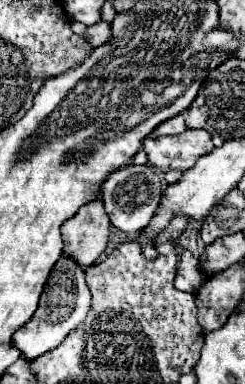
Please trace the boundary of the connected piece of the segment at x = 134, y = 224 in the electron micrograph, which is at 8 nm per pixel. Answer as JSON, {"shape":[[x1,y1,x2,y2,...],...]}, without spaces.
{"shape":[[128,165,114,175,102,187,102,203,110,217,110,223,124,233,140,233,156,213,158,201,162,197,162,181,150,167]]}

